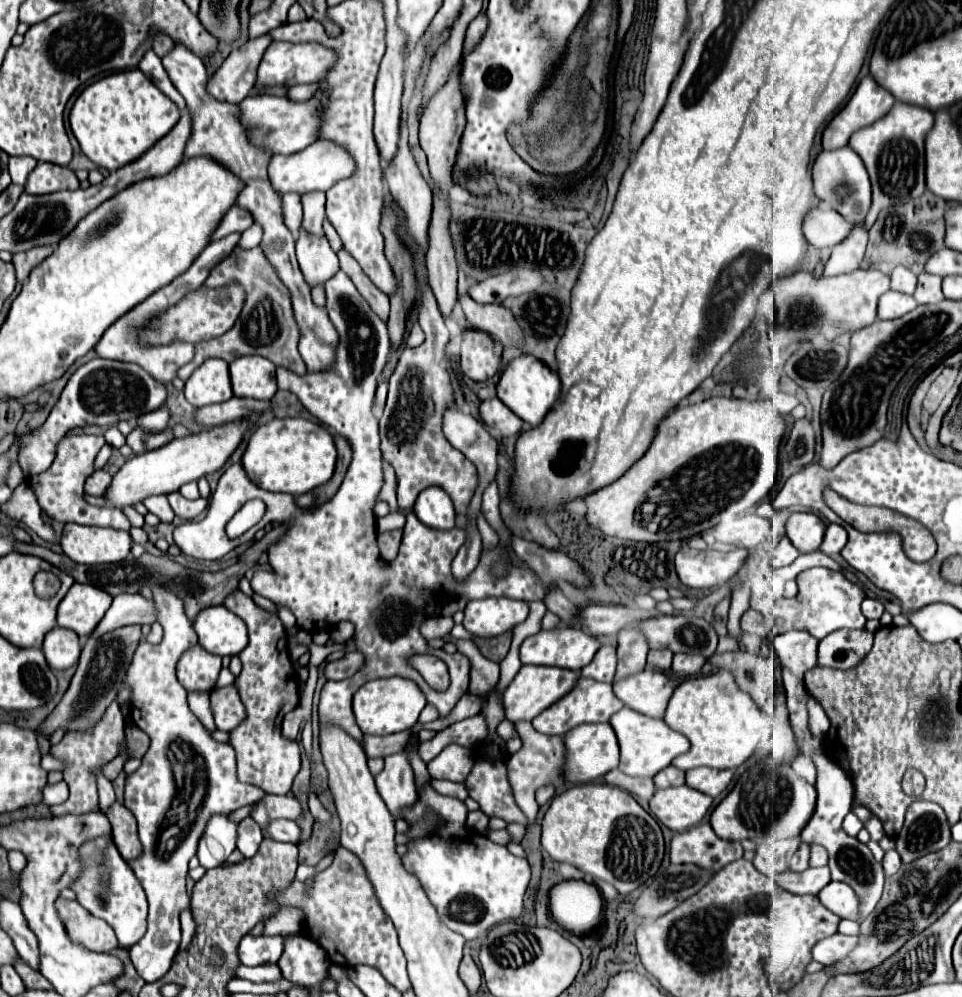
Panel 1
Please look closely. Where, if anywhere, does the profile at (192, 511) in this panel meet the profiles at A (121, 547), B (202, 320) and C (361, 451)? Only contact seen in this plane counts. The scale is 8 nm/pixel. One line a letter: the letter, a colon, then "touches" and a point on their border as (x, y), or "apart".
A: apart
B: apart
C: touches (201, 515)

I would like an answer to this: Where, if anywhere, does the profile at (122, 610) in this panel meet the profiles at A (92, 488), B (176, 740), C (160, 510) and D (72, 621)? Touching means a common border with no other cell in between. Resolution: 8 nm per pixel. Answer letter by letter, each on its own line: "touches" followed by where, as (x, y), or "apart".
A: apart
B: touches (154, 609)
C: apart
D: touches (101, 619)

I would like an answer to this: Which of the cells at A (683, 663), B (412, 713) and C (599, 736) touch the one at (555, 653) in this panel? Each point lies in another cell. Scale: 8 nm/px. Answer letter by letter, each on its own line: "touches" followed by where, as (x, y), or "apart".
A: apart
B: apart
C: apart

